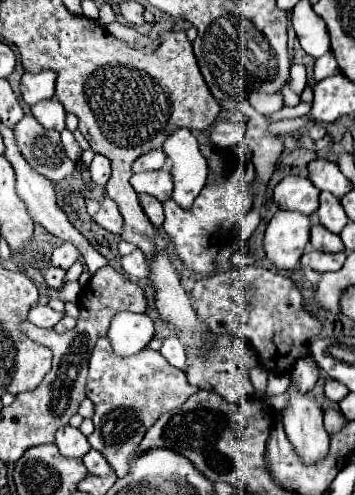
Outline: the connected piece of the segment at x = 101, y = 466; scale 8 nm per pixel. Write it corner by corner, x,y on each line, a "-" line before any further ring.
90,450
90,452
82,458
82,462
86,464
88,472
94,474
94,476
108,476
108,474
112,472
110,466
108,466
108,462
104,460
104,456
102,456
100,452
96,452
96,450

